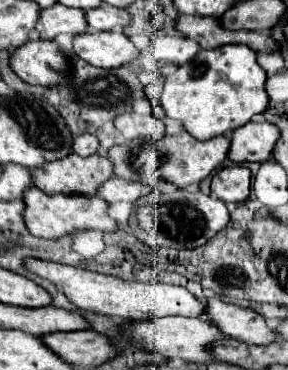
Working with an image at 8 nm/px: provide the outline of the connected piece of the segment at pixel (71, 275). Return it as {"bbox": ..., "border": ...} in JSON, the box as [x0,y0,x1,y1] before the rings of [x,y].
{"bbox":[23,257,205,319],"border":[[[37,257],[23,259],[23,267],[53,285],[59,285],[65,297],[79,309],[101,313],[105,317],[113,319],[159,319],[167,315],[183,315],[183,317],[201,317],[205,315],[205,305],[197,301],[187,289],[177,285],[165,285],[165,283],[139,283],[139,281],[123,281],[119,277],[93,273],[81,267],[61,265],[53,261],[43,261]]]}

